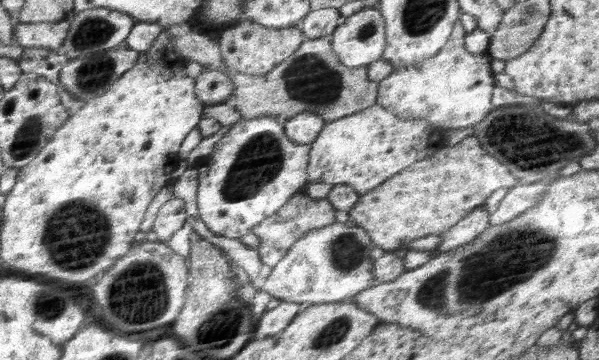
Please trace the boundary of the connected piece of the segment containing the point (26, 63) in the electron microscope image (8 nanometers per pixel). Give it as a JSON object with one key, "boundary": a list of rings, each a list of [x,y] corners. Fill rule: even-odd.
{"boundary":[[[28,47],[18,60],[23,73],[38,73],[54,84],[61,83],[62,69],[68,63],[68,57],[58,49],[44,47]]]}

